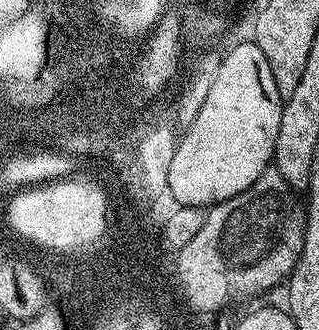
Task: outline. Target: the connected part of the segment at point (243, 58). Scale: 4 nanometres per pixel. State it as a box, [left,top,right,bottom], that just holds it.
[168,40,282,208]

